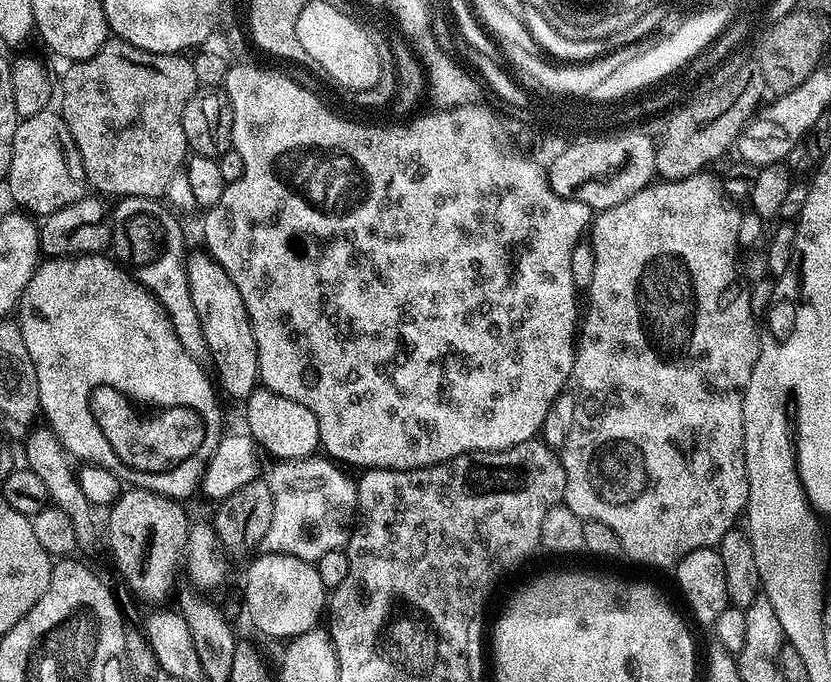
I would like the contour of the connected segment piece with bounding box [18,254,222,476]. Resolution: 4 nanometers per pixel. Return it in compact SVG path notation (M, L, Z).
M111 255L61 256L37 264L36 273L30 278L18 305L18 323L22 330L22 342L38 374L38 398L43 419L48 419L47 427L64 443L69 457L102 466L115 476L120 472L121 462L117 452L104 452L104 446L96 440L96 432L86 410L88 388L110 388L126 402L134 420L132 428L136 430L136 438L132 440L134 444L146 444L160 428L158 424L166 420L166 414L174 410L202 410L210 428L222 428L220 404L216 401L217 389L210 376L208 381L204 373L207 371L194 362L186 350L182 350L182 342L178 342L178 334L174 334L171 319L159 301Z

